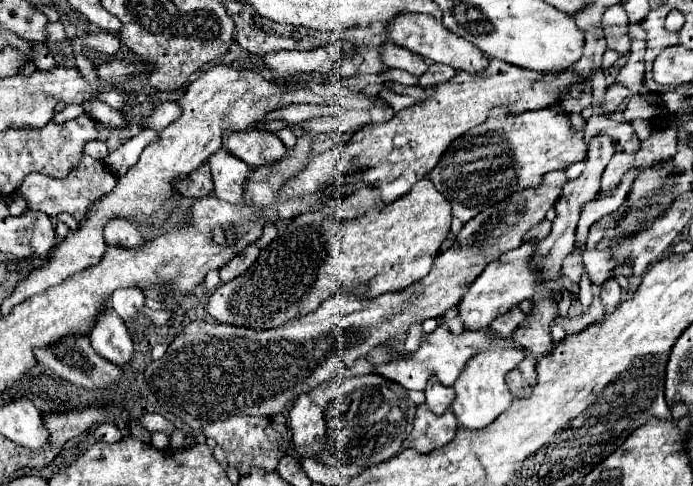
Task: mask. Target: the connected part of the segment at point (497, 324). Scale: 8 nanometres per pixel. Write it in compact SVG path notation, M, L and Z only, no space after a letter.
M514 307L514 309L510 309L510 313L504 313L493 320L490 324L490 331L502 339L510 339L514 335L514 331L518 329L518 323L524 321L524 317L526 315L518 307Z

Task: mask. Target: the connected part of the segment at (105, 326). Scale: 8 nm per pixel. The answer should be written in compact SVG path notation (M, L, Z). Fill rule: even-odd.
M106 307L98 315L98 323L90 331L90 339L94 349L108 361L116 365L124 365L132 359L132 339L124 325L124 321L114 313L112 307Z

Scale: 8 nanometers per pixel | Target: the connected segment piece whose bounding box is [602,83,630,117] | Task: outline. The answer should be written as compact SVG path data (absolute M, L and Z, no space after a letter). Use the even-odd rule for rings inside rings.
M615 83L614 85L608 87L604 94L604 103L602 104L602 109L604 110L605 116L610 116L624 101L624 99L628 99L630 97L630 91L624 87L624 85L620 85L620 83Z

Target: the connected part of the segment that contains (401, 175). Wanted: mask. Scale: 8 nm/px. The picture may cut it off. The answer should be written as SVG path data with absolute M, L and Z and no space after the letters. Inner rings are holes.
M492 59L488 69L484 69L482 73L458 71L450 81L436 85L436 93L432 99L402 109L386 123L360 129L348 145L334 147L322 155L312 157L306 169L296 173L296 177L292 177L280 193L286 199L294 199L314 195L324 191L326 187L332 187L334 195L328 195L326 203L338 207L354 191L362 187L374 187L380 191L380 205L386 205L406 195L416 181L424 179L436 167L446 147L468 129L484 123L490 109L508 107L510 111L524 113L548 107L574 83L574 79L576 77L572 69L568 69L566 73L546 75L530 69L520 69L498 59ZM354 171L362 173L354 187L342 185L346 183L344 177Z

